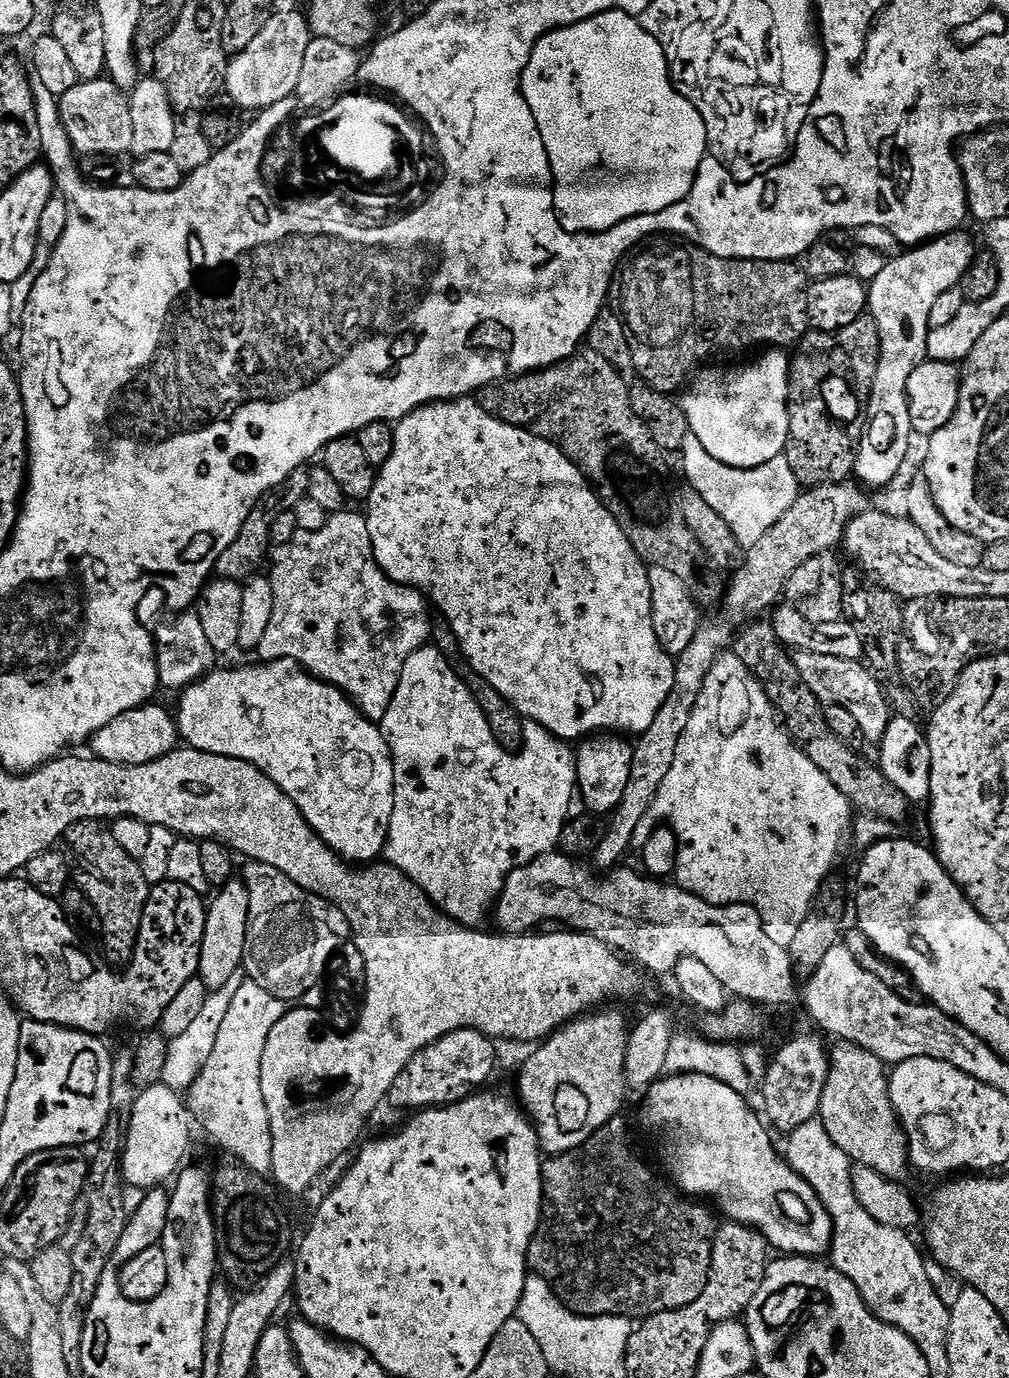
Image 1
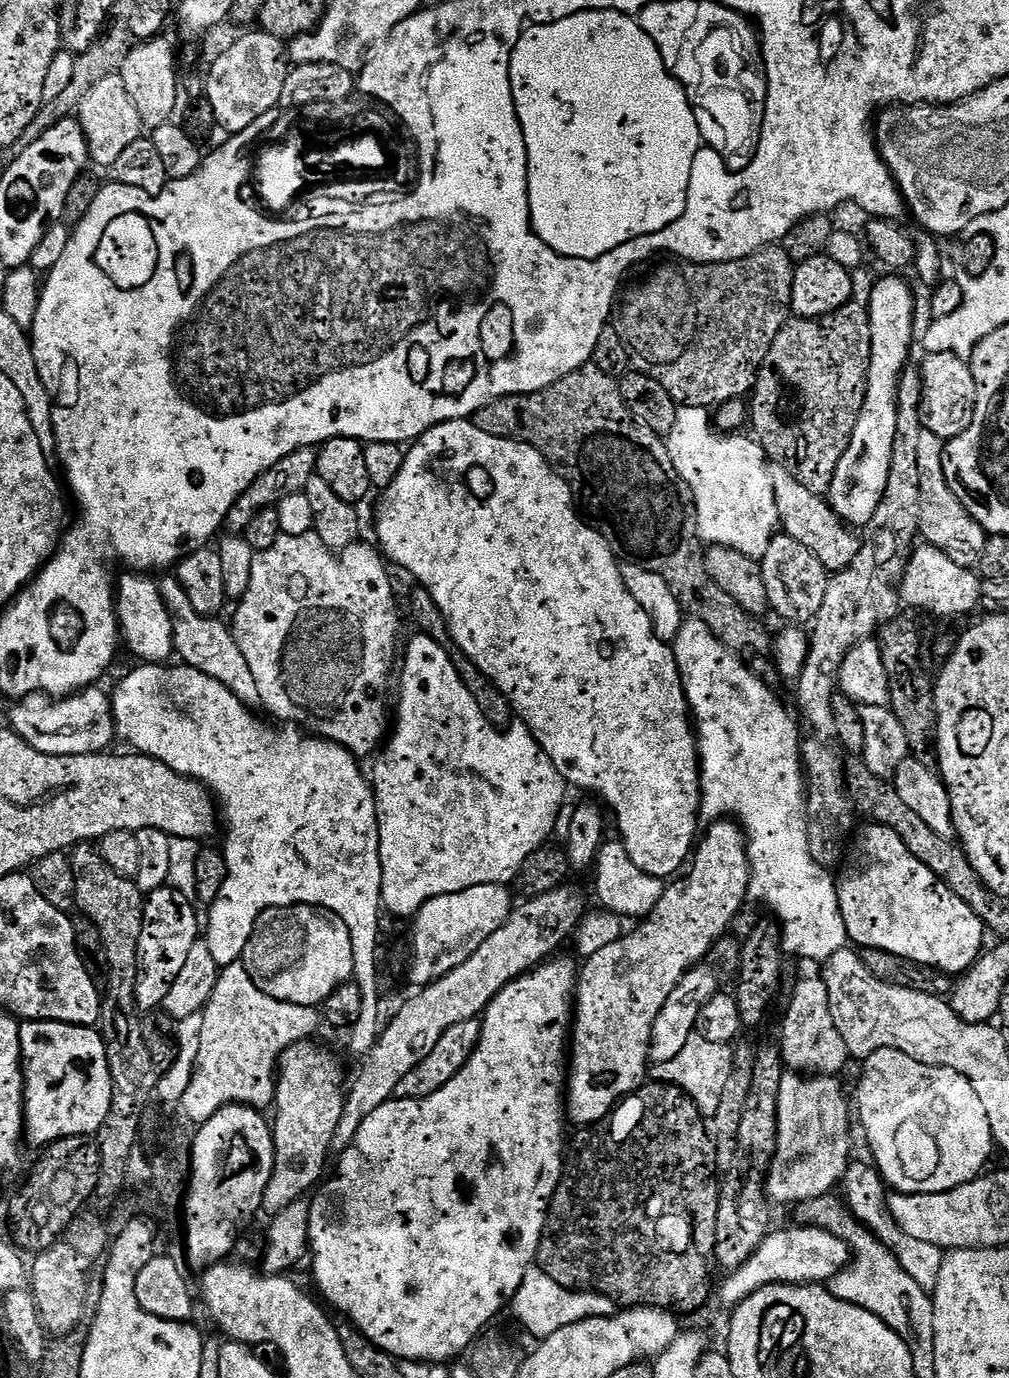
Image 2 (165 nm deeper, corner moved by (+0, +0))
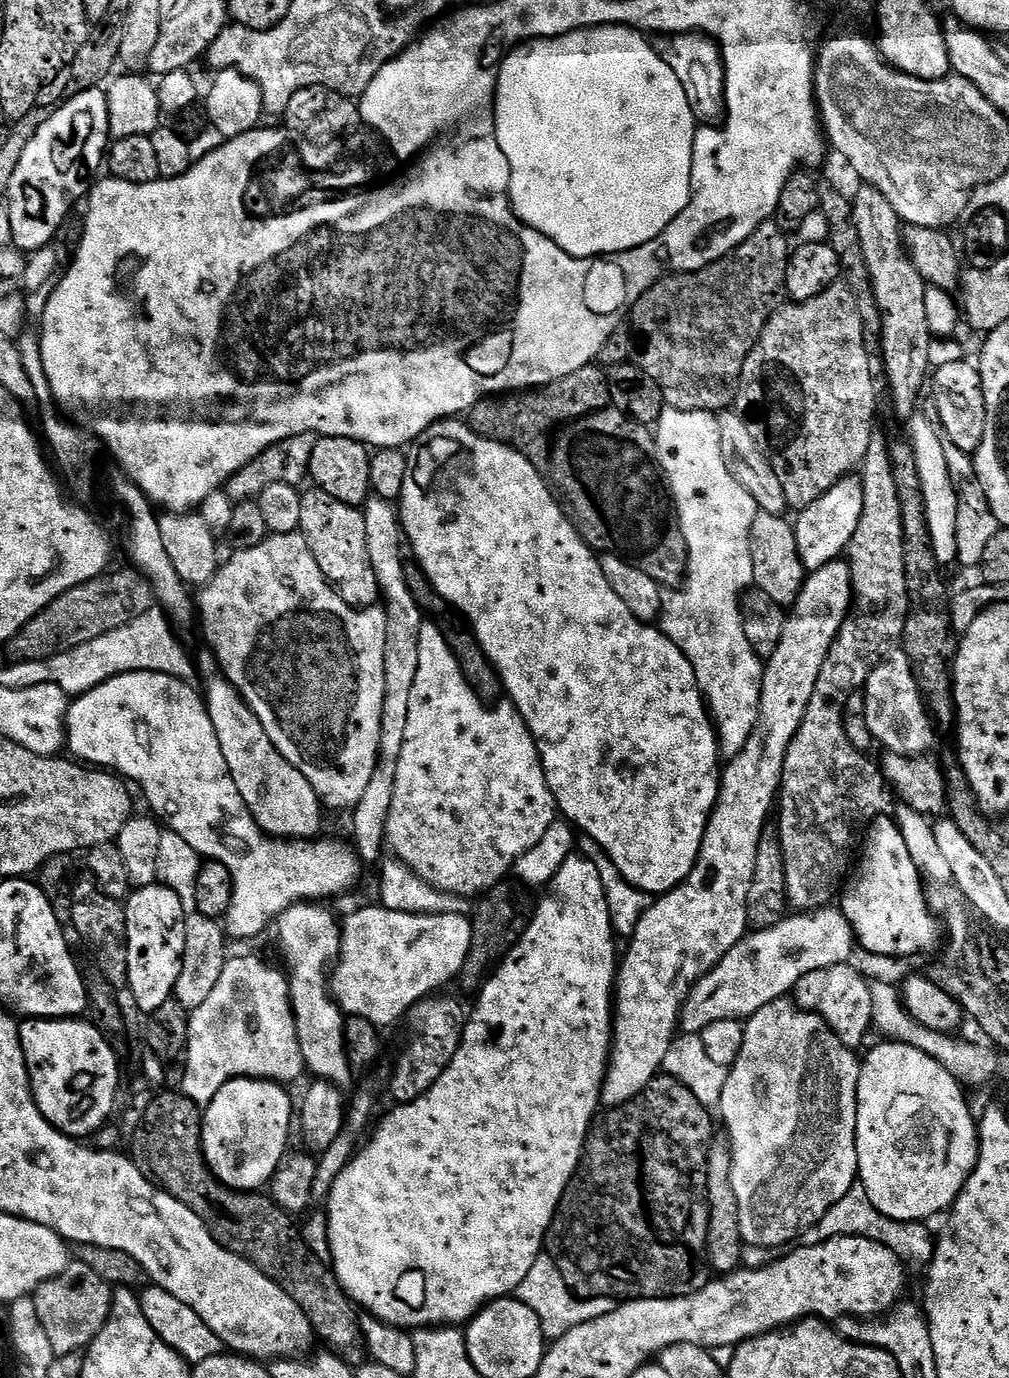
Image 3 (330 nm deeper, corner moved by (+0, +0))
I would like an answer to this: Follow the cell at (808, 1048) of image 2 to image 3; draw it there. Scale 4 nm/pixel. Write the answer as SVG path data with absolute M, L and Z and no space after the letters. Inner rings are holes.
M851 963L839 964L838 966L826 966L826 970L814 970L806 974L806 978L802 978L796 984L794 999L800 1008L821 1016L830 1026L830 1030L838 1034L838 1038L847 1048L856 1050L859 1049L859 1044L867 1038L868 1031L870 1033L873 1031L874 1025L872 1023L872 984L864 981L863 974L852 967Z

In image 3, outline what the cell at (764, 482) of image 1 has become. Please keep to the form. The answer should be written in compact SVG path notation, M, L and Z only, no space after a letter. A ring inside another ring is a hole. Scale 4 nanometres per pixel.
M665 407L654 425L656 442L655 461L666 481L672 497L680 529L686 538L688 573L679 588L669 591L660 608L658 627L678 650L686 654L694 670L696 685L704 696L709 713L715 723L720 741L720 755L736 756L746 746L750 734L760 717L760 691L764 677L764 664L750 650L750 642L744 629L742 597L754 585L754 558L750 550L750 530L758 509L754 498L736 480L730 460L724 456L720 445L720 430L717 417L710 412L683 412Z

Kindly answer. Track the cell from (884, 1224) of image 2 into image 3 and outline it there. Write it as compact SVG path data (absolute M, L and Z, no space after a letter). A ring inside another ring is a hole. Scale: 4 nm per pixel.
M859 1182L852 1184L846 1197L839 1199L822 1216L814 1226L807 1228L797 1237L796 1244L799 1248L809 1248L810 1246L820 1245L824 1241L833 1240L840 1236L864 1237L870 1241L886 1246L893 1250L905 1267L909 1269L928 1267L932 1263L933 1250L935 1248L935 1237L927 1229L928 1226L923 1221L898 1220L886 1218L869 1200L869 1195Z

